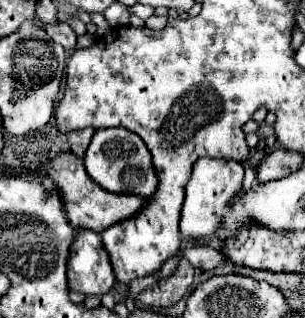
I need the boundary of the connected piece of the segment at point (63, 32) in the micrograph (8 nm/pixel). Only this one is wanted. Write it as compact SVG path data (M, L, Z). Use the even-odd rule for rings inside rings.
M57 23L57 25L43 25L45 31L51 35L51 39L59 45L63 45L67 51L75 49L75 43L77 43L77 35L75 31L71 29L71 25L67 23Z

